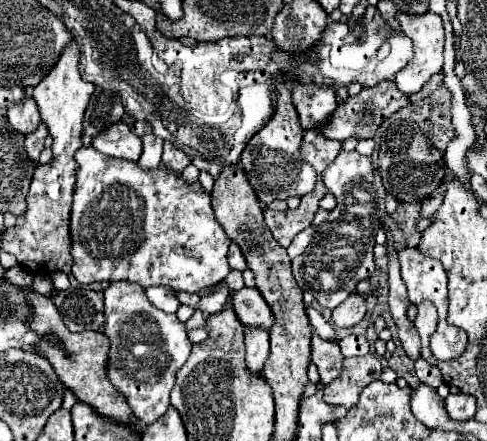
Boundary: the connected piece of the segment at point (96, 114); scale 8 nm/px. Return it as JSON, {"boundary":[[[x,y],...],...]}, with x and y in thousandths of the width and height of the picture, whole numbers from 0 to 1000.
{"boundary":[[[197,197],[197,206],[189,211],[189,224],[185,224],[185,238],[177,247],[177,261],[172,261],[168,324],[185,329],[185,320],[197,302],[205,302],[209,293],[218,293],[222,283],[230,283],[238,274],[275,283],[279,270],[271,270],[271,261],[263,261],[255,252],[255,238],[238,211]]]}

